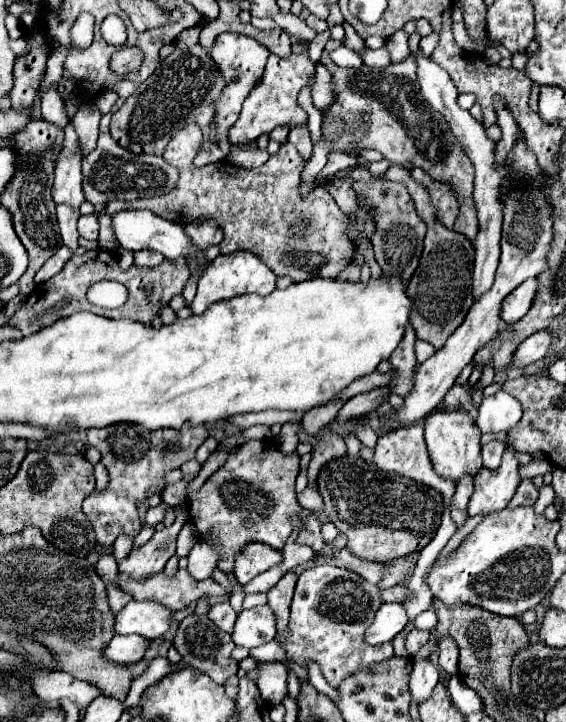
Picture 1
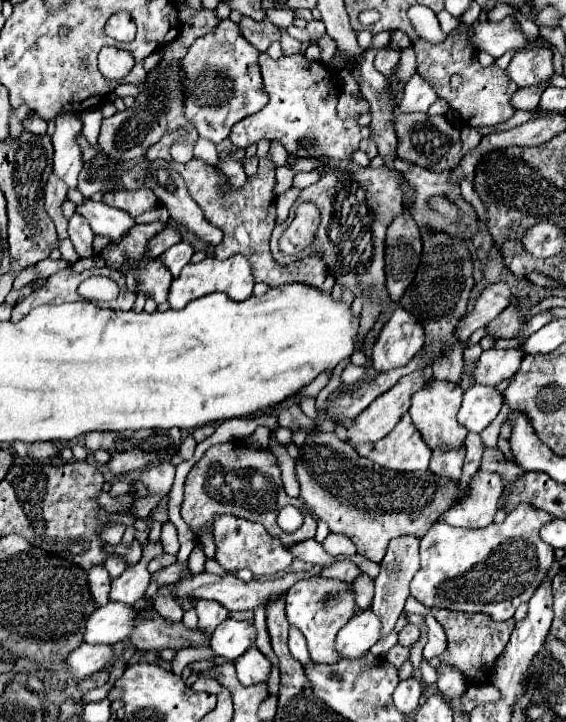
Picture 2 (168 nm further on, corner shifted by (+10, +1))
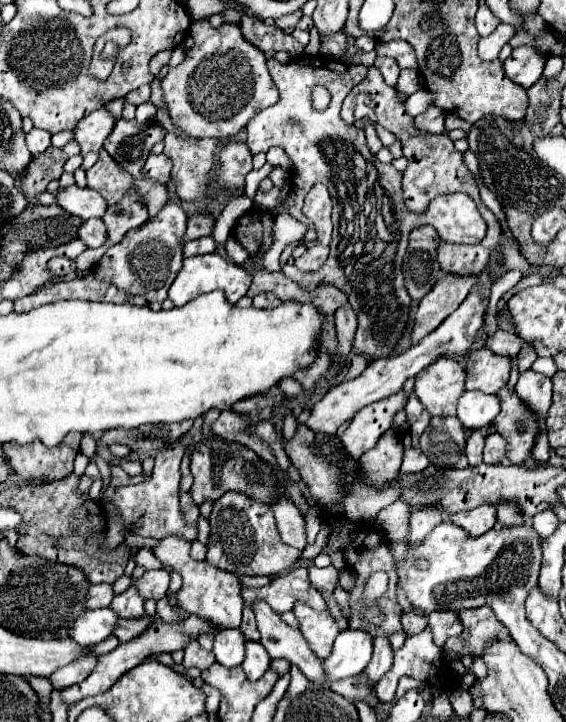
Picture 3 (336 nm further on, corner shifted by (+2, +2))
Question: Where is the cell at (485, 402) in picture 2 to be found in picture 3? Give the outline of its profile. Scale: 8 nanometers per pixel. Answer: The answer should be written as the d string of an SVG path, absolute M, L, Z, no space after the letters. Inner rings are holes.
M464 392L458 400L458 420L468 430L480 430L492 424L500 412L500 400L496 394Z

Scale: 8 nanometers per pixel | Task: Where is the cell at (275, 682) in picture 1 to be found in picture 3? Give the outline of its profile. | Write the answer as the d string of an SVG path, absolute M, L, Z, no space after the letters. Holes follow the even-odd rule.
M246 642L246 658L242 662L244 674L248 680L258 680L270 666L270 656L260 642Z

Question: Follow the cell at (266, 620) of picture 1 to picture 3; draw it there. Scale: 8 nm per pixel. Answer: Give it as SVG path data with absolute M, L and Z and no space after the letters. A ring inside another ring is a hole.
M226 628L220 630L214 638L214 656L222 666L240 666L244 660L244 634L240 628Z

